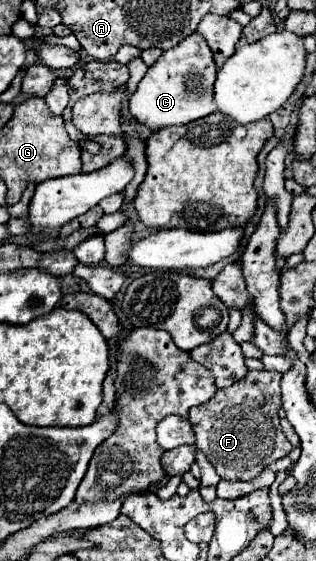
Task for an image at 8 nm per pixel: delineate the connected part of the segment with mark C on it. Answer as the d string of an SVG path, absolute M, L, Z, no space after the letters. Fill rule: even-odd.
M193 33L189 35L189 39L183 39L177 47L165 51L157 59L157 63L149 67L137 91L129 99L129 111L139 123L149 127L151 131L171 125L185 125L195 119L207 117L209 113L217 111L217 105L213 101L215 77L217 65L213 63L213 55L209 55L205 39Z

